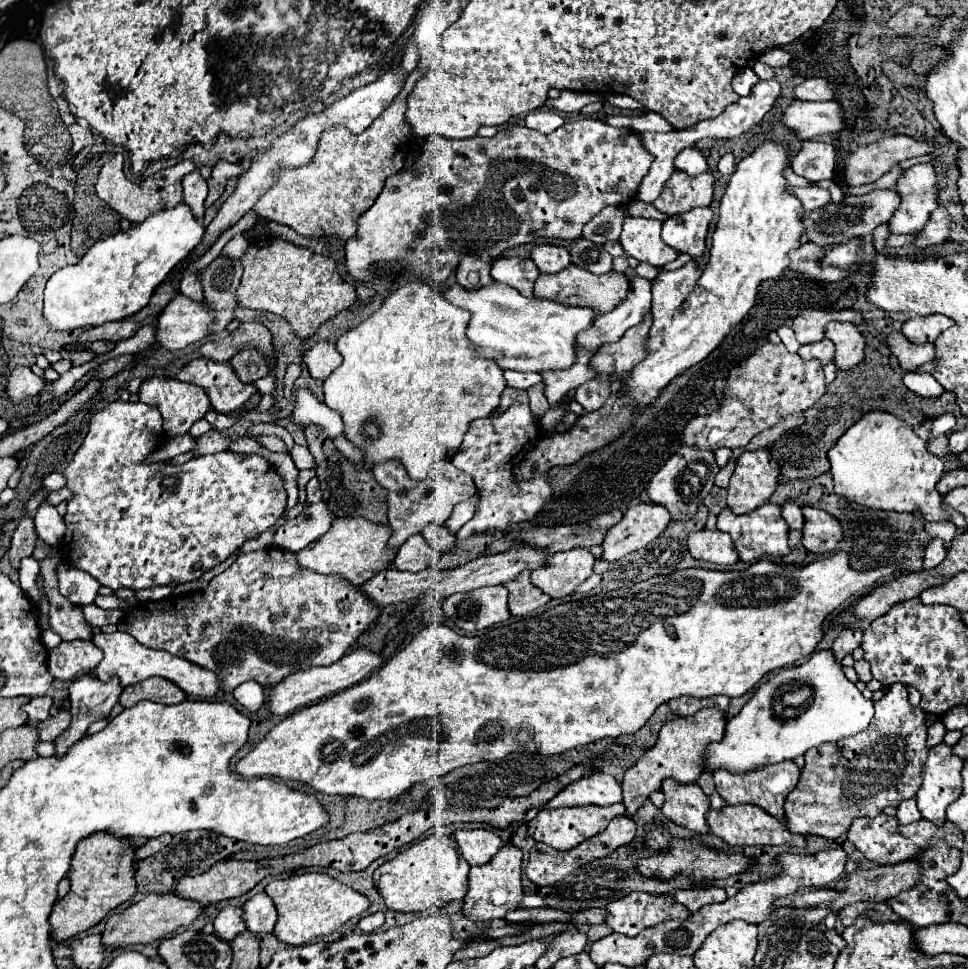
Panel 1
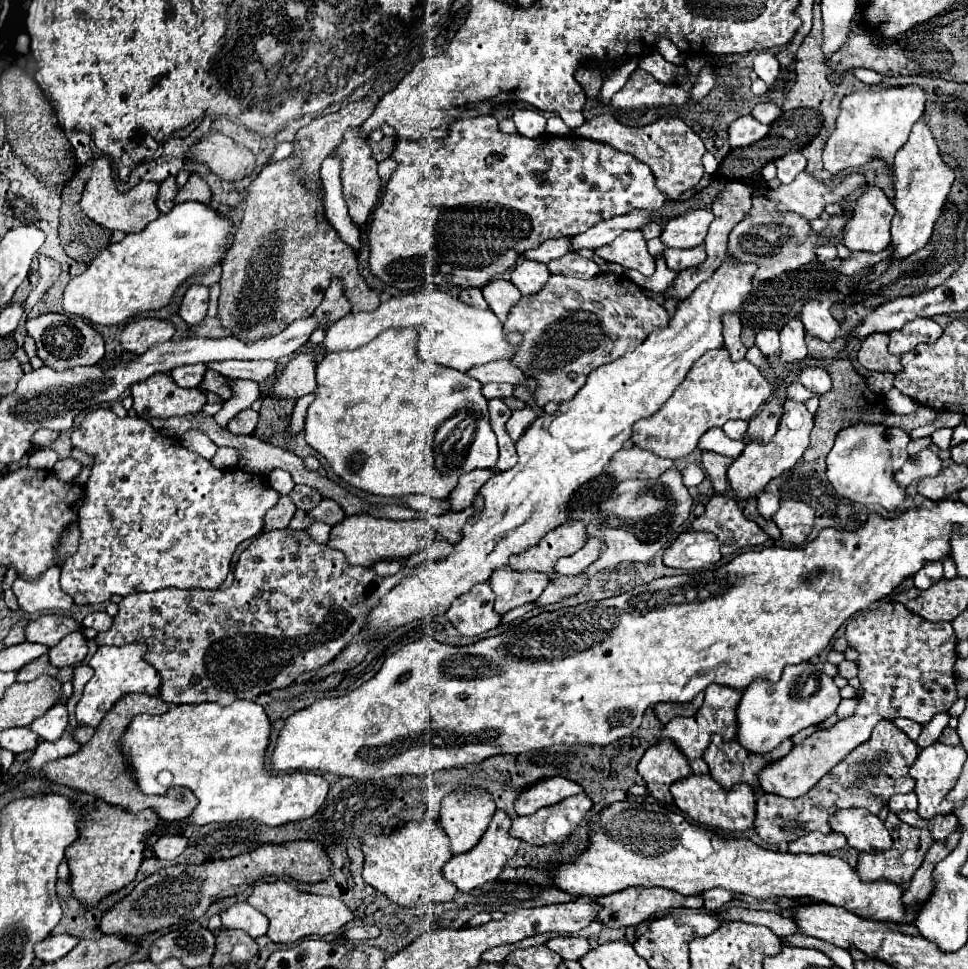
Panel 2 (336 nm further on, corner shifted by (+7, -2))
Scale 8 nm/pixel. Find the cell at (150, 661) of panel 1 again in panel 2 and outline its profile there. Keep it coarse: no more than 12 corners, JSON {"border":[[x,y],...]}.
{"border":[[144,644],[100,646],[76,706],[96,728],[126,694],[156,696],[158,672]]}

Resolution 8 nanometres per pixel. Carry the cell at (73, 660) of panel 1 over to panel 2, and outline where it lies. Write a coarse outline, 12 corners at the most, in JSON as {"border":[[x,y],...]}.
{"border":[[82,632],[64,636],[48,650],[56,668],[74,666],[88,654]]}

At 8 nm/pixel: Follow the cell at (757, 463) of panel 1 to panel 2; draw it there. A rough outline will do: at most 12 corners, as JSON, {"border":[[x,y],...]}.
{"border":[[804,402],[782,406],[780,444],[752,442],[728,468],[740,498],[788,472],[810,442]]}

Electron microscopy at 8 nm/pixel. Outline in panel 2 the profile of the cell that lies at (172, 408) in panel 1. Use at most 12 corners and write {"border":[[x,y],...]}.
{"border":[[168,374],[132,384],[140,418],[196,414],[200,388],[178,388]]}

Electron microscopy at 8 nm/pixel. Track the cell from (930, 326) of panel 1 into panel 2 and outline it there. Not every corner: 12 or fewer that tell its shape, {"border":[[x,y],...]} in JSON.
{"border":[[916,318],[890,334],[890,354],[902,356],[920,342],[936,342],[942,328]]}

